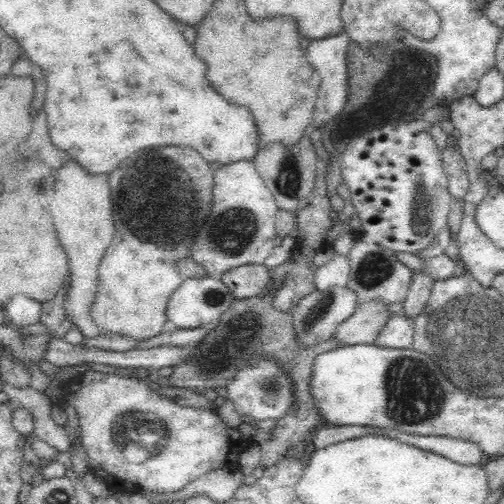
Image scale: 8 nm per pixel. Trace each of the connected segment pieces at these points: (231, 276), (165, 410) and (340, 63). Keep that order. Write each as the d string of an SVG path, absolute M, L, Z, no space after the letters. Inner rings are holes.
M246 264L231 268L218 277L229 288L235 299L260 294L271 279L269 269L263 264Z
M88 369L86 372L77 375L72 381L67 381L62 385L62 400L76 411L79 422L79 437L81 446L85 448L88 457L89 469L106 482L112 492L139 492L140 490L148 492L178 492L184 486L190 484L196 478L208 474L211 470L217 468L236 469L238 466L238 457L244 450L245 446L252 443L252 438L244 438L240 431L234 427L228 427L222 419L216 414L216 411L210 409L199 409L198 407L186 407L172 402L170 399L158 394L156 391L149 389L140 379L116 375L115 373L102 373Z
M342 31L321 39L311 39L308 47L304 50L308 62L316 69L320 76L321 88L316 102L313 124L310 130L320 130L323 132L325 125L329 124L336 118L346 102L348 102L348 74L346 66L346 51L350 44L351 38Z

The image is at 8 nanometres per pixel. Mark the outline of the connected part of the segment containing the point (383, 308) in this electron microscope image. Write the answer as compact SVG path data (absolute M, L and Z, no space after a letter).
M372 300L362 302L335 328L333 338L346 345L372 344L390 315L390 305Z

